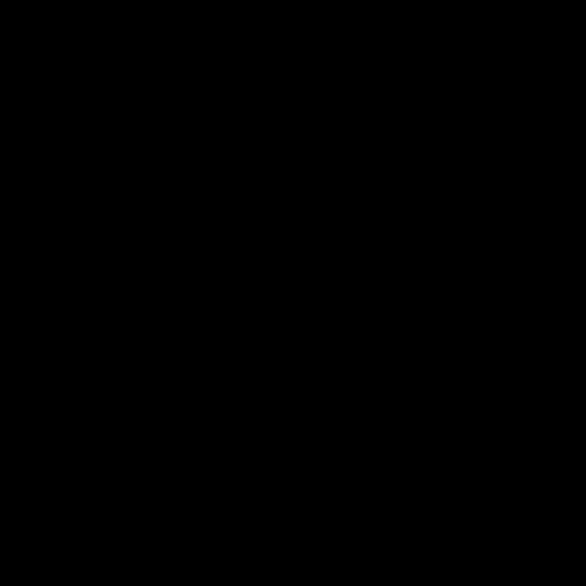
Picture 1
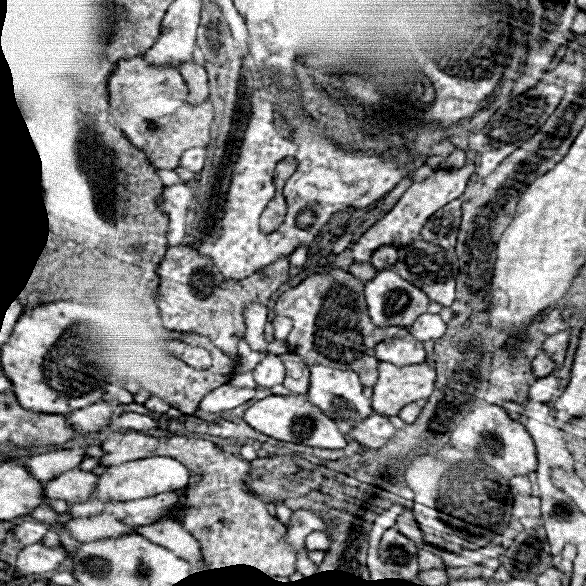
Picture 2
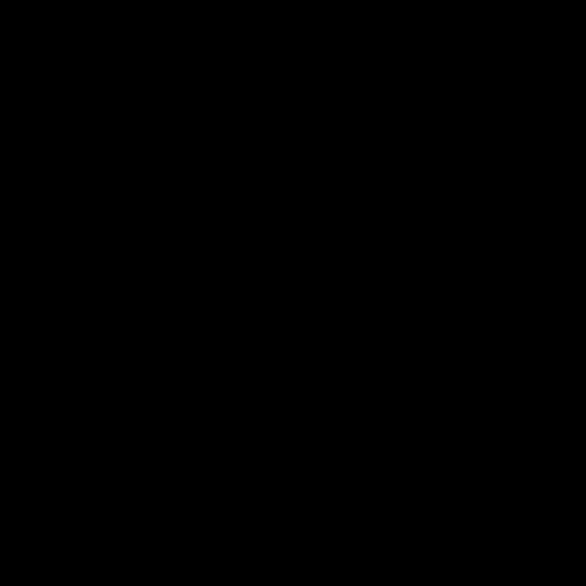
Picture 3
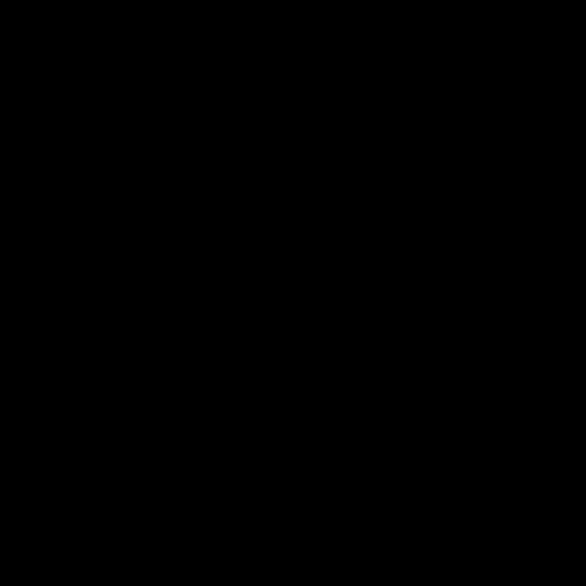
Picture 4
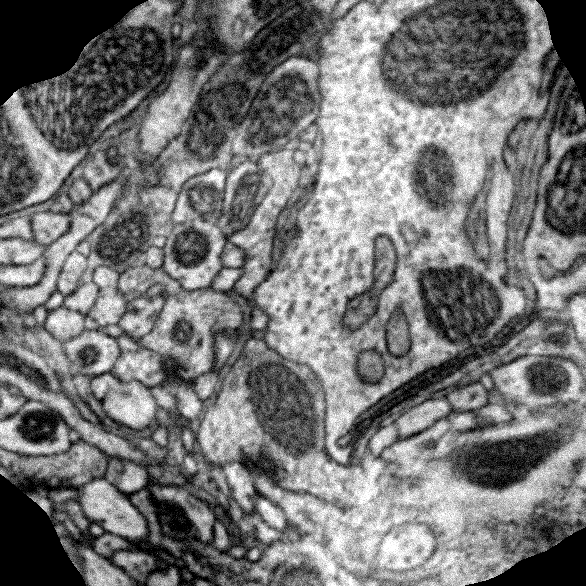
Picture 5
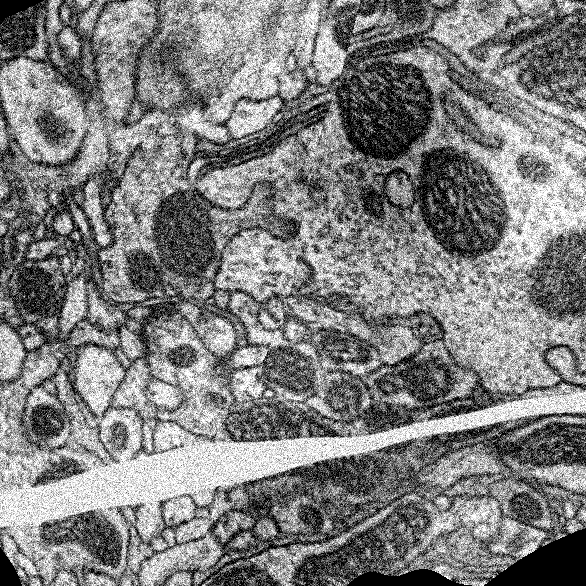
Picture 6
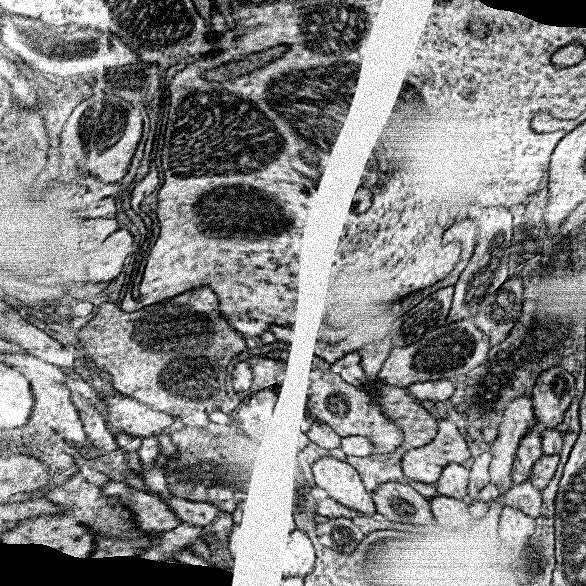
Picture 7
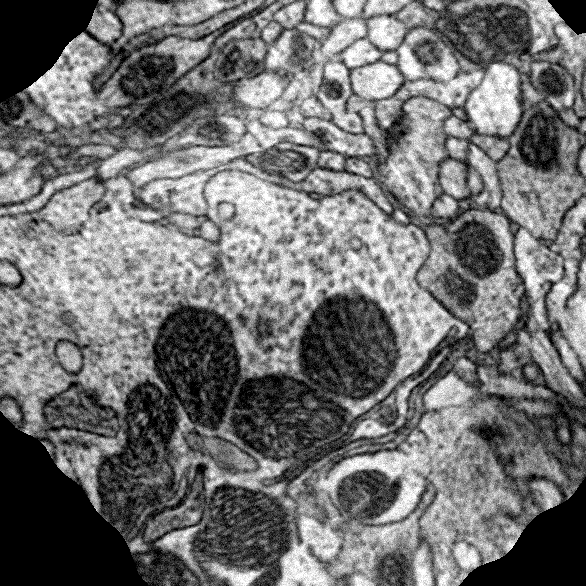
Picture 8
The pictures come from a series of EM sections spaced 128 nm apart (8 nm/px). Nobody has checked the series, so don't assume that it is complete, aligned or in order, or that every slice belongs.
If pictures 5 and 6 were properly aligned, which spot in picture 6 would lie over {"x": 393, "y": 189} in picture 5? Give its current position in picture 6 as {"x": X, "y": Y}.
{"x": 427, "y": 235}

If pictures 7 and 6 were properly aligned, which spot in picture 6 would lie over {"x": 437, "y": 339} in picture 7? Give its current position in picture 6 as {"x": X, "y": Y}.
{"x": 298, "y": 361}

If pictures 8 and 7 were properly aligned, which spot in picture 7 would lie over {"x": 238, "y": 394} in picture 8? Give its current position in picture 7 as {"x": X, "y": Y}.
{"x": 273, "y": 119}

